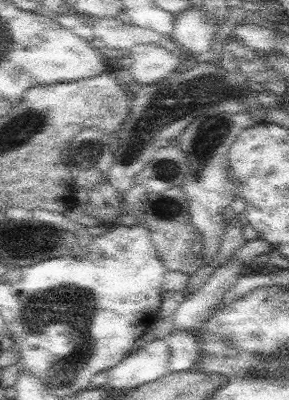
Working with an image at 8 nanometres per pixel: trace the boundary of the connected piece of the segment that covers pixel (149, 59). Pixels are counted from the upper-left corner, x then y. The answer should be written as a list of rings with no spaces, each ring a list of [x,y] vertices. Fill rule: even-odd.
[[[137,44],[130,50],[133,80],[146,84],[156,84],[181,69],[181,60],[168,48],[158,44]]]

